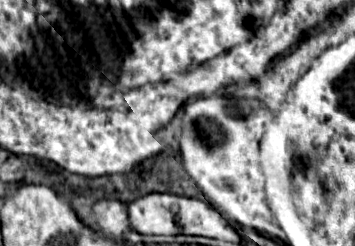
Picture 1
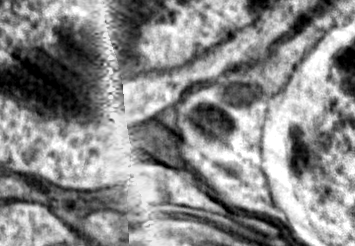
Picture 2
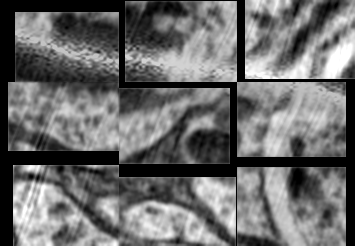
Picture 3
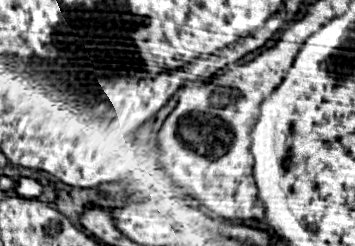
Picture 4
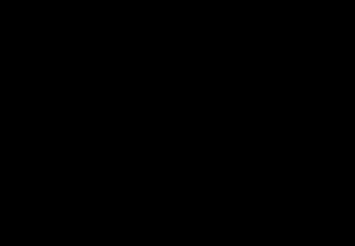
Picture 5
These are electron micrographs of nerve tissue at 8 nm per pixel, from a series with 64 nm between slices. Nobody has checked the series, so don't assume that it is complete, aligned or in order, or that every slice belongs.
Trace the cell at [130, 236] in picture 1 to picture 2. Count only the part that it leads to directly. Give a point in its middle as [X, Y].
[105, 226]

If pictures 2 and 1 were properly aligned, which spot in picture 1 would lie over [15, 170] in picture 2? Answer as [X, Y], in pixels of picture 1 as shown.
[24, 151]

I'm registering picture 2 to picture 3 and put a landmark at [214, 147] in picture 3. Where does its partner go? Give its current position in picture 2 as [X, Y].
[210, 124]

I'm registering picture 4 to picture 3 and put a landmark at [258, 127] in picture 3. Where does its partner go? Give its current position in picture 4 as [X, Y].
[252, 118]

